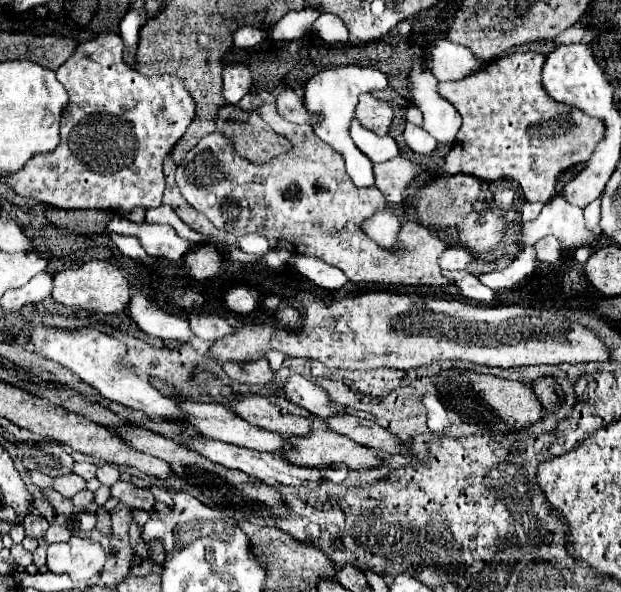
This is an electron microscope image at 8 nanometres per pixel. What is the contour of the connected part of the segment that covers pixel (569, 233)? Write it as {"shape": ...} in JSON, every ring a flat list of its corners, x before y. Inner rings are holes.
{"shape":[[561,196,547,202,539,218,523,224,523,244,533,246,547,234,557,236,563,248,579,248,597,236,597,232,585,230,583,210,569,206]]}

